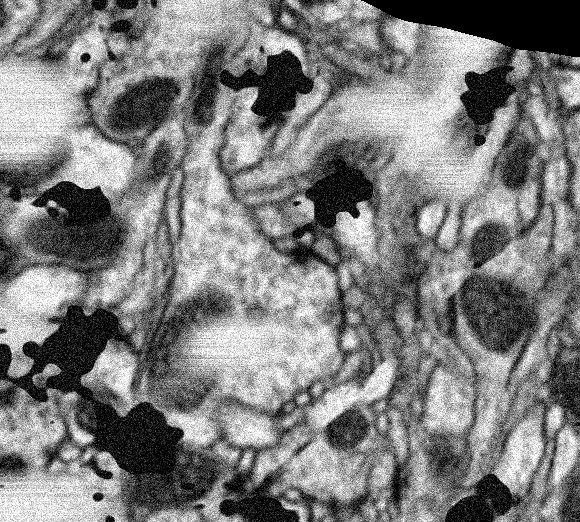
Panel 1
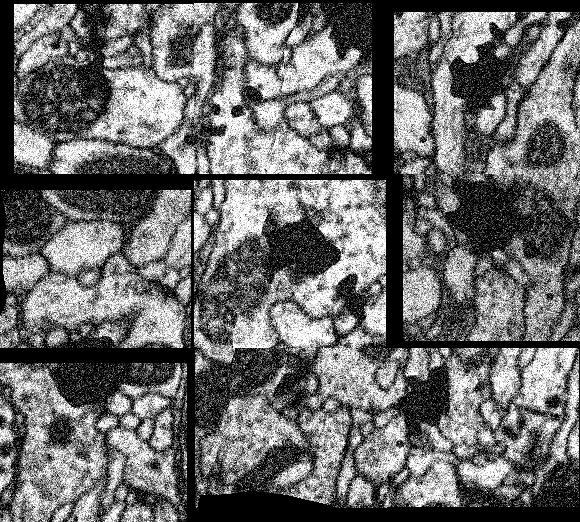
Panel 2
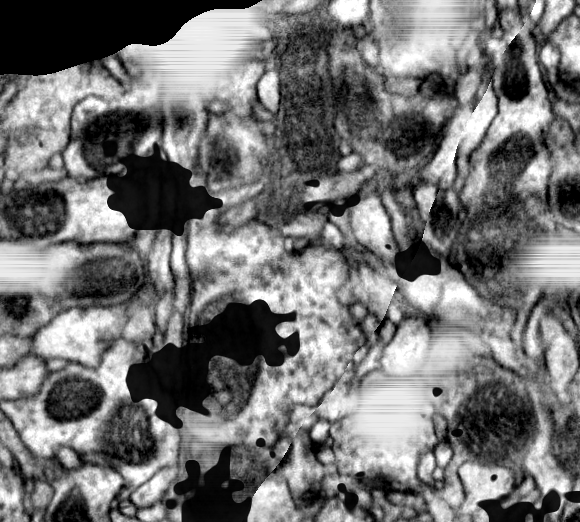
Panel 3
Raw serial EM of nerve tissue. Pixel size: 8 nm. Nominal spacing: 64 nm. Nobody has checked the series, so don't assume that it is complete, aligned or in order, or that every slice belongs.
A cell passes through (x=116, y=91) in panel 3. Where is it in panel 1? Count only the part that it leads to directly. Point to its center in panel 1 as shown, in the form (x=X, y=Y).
(x=76, y=73)

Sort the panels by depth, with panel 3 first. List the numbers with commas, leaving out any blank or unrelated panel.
3, 1, 2

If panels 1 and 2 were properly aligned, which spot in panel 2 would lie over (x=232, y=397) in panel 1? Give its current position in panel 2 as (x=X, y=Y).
(x=293, y=300)

